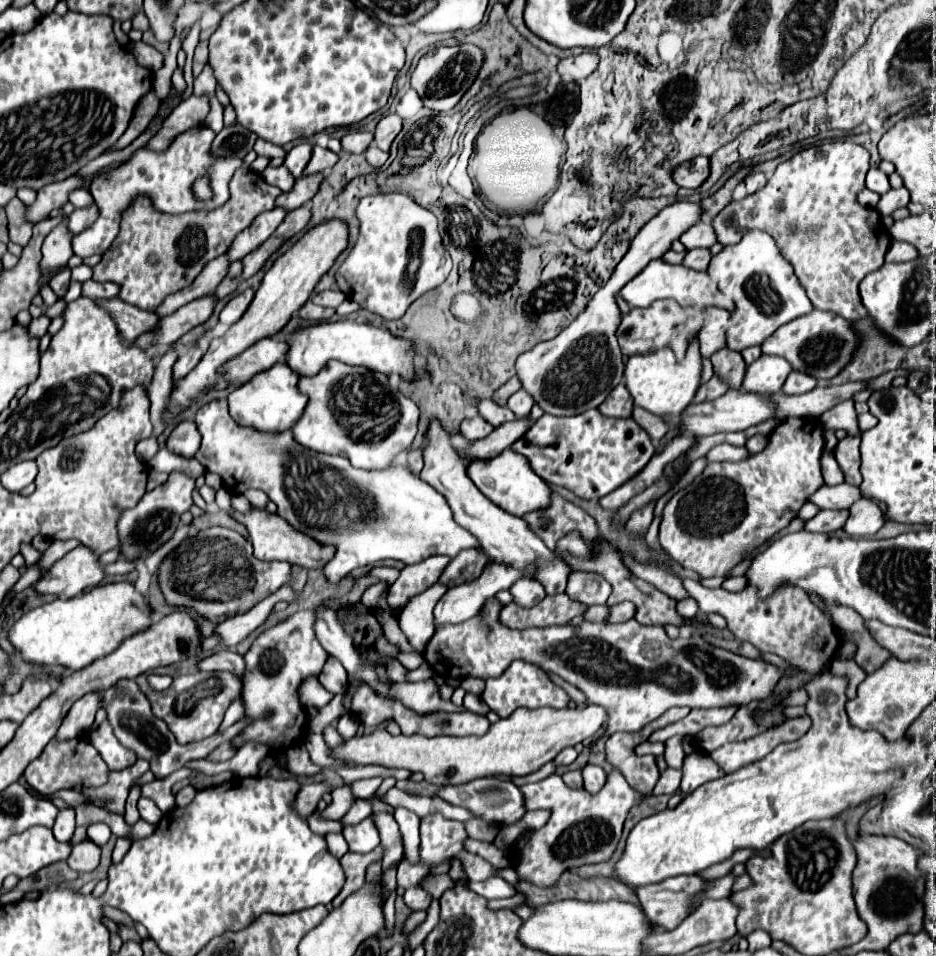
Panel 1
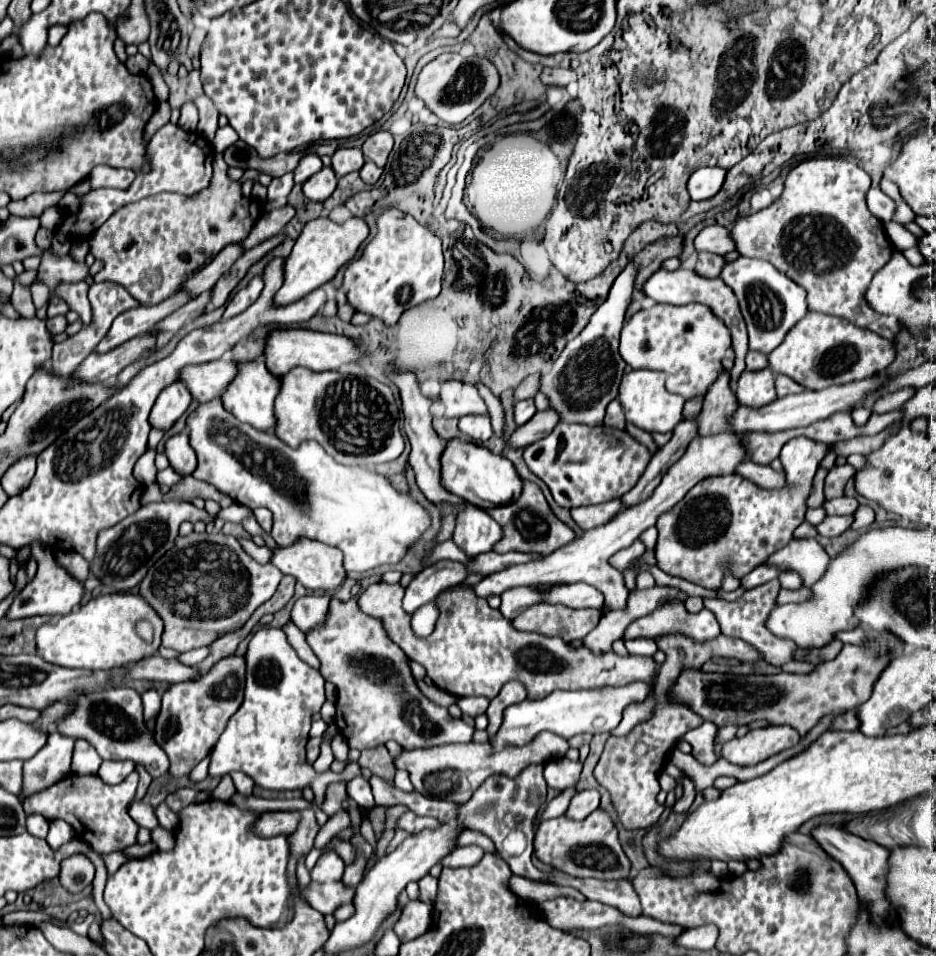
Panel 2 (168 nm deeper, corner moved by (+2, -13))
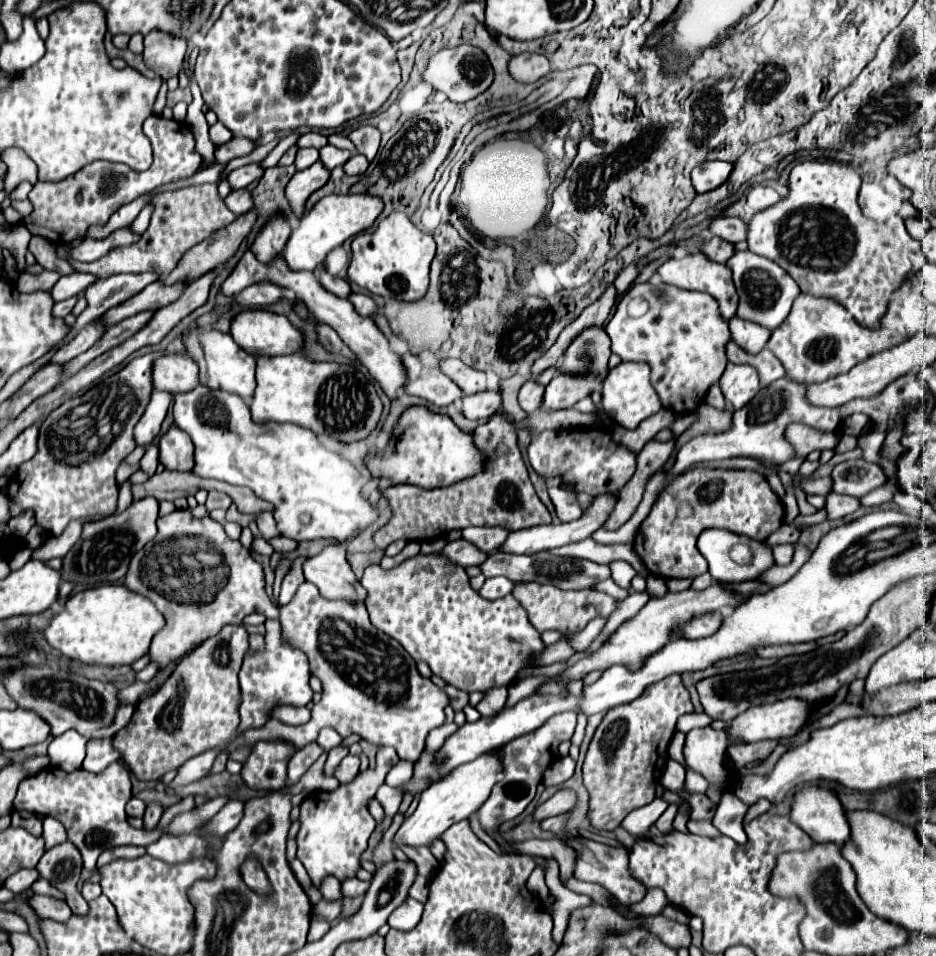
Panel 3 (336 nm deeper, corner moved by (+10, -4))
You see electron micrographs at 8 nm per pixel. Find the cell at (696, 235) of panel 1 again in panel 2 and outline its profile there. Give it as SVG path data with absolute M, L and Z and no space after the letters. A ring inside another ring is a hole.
M707 225L703 231L695 237L695 251L711 251L717 255L727 255L729 251L735 251L735 241L731 239L731 229L721 225Z

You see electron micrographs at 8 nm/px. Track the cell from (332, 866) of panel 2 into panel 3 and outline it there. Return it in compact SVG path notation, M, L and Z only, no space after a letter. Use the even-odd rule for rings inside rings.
M381 746L377 750L377 768L359 772L351 784L341 784L333 792L311 792L301 804L301 830L297 834L297 858L303 862L313 884L321 884L325 876L339 880L355 876L359 858L367 848L377 822L367 810L367 802L375 796L377 788L385 782L385 774L399 762L395 748Z

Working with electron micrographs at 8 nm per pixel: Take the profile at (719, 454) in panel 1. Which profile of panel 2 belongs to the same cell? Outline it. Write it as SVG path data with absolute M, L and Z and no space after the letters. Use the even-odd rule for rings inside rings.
M745 461L737 467L737 473L745 475L749 481L763 489L783 489L787 485L785 475L773 471L769 465L757 465L753 461Z

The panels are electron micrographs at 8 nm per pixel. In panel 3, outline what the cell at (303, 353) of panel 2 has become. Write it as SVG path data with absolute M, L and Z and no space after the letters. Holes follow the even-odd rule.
M247 310L235 316L231 324L231 336L245 352L253 356L283 356L303 350L303 332L293 326L285 316L269 310Z

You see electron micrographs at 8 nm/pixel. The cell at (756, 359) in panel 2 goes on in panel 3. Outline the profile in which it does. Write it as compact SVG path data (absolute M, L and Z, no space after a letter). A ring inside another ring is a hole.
M737 316L729 322L729 328L731 328L733 342L739 348L743 348L745 352L751 352L751 354L761 352L765 348L765 344L767 344L769 336L771 336L769 330L765 330L765 328L753 324L753 322L745 322L745 320L737 318Z

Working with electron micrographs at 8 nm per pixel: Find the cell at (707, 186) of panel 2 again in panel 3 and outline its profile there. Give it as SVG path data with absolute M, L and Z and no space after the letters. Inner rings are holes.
M713 160L713 162L705 162L693 168L691 172L691 184L695 188L695 192L709 192L715 190L717 186L721 186L729 174L733 170L731 162L721 162L721 160Z

